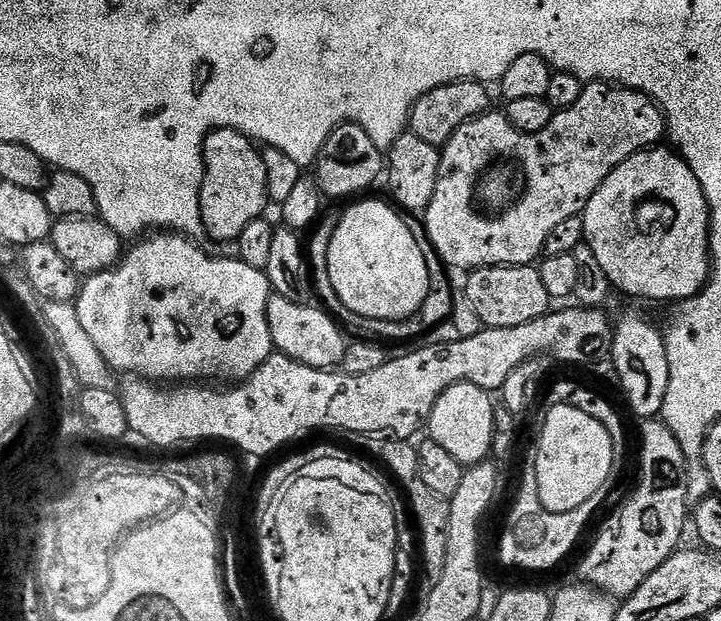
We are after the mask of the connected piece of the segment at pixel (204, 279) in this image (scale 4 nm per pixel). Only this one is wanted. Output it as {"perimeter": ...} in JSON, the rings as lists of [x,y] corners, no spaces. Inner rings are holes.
{"perimeter":[[[152,234],[141,239],[137,248],[123,253],[119,265],[108,272],[100,272],[96,276],[89,276],[83,281],[79,296],[74,303],[78,310],[78,322],[90,334],[94,346],[106,358],[106,362],[117,373],[129,372],[129,377],[143,378],[148,382],[216,382],[212,380],[232,380],[228,382],[243,382],[259,370],[273,355],[272,339],[270,338],[270,322],[268,321],[268,299],[274,295],[271,282],[264,270],[254,266],[246,266],[238,258],[219,260],[216,256],[207,256],[200,249],[199,243],[193,242],[179,234]]]}

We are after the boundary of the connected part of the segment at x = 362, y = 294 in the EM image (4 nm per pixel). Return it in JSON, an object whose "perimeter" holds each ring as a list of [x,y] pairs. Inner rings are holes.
{"perimeter":[[[361,199],[359,202],[356,202],[361,202],[361,204],[356,204],[353,208],[348,208],[345,212],[342,212],[340,225],[334,230],[334,238],[330,238],[330,246],[328,247],[328,273],[330,274],[330,282],[334,282],[334,294],[338,294],[338,298],[342,298],[342,306],[354,310],[354,314],[358,314],[363,320],[410,320],[423,308],[428,297],[428,291],[430,291],[430,282],[434,279],[434,272],[428,269],[428,260],[424,257],[425,245],[423,243],[420,245],[416,241],[416,236],[412,233],[411,226],[403,220],[405,217],[391,203],[388,203],[388,205],[383,204],[380,200],[363,200]]]}

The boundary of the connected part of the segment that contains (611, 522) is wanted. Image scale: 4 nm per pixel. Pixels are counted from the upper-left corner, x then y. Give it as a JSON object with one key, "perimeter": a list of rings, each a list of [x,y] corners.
{"perimeter":[[[648,418],[640,428],[640,485],[636,493],[605,522],[592,544],[592,549],[584,556],[580,564],[583,583],[598,592],[613,598],[627,598],[665,564],[681,547],[680,539],[684,536],[684,523],[690,520],[690,501],[688,499],[688,465],[682,446],[678,446],[678,438],[664,425],[663,419]]]}

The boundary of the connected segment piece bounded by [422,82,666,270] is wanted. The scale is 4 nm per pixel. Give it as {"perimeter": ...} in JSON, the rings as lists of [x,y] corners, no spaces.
{"perimeter":[[[603,82],[585,83],[584,93],[580,101],[574,106],[557,111],[553,115],[550,126],[546,126],[546,130],[542,130],[538,134],[522,134],[518,130],[514,130],[514,126],[510,126],[508,117],[503,111],[489,110],[484,115],[479,116],[478,119],[466,122],[466,126],[459,128],[454,134],[454,138],[450,138],[450,142],[445,144],[441,151],[438,186],[434,190],[434,198],[430,202],[427,212],[423,213],[422,216],[424,228],[428,231],[429,241],[427,240],[427,243],[429,245],[432,243],[436,247],[437,254],[452,268],[475,270],[478,268],[493,268],[499,264],[505,264],[506,266],[535,265],[541,259],[542,253],[545,251],[543,248],[547,246],[548,239],[567,220],[572,220],[575,216],[577,219],[583,213],[584,208],[590,202],[590,198],[598,190],[598,186],[602,186],[602,182],[606,182],[606,178],[610,178],[610,174],[614,170],[618,170],[618,166],[622,166],[622,162],[626,162],[626,158],[657,147],[665,139],[665,136],[664,114],[652,103],[648,96],[635,92],[633,88],[622,88]]]}

